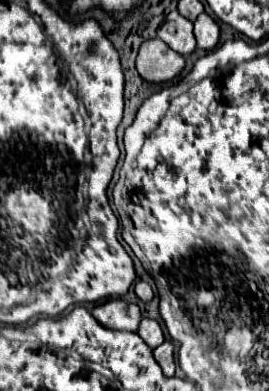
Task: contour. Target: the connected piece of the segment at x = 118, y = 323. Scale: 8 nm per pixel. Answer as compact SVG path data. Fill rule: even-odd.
M109 299L97 305L91 315L107 329L117 331L137 331L141 321L141 311L135 303L127 303L123 299Z

